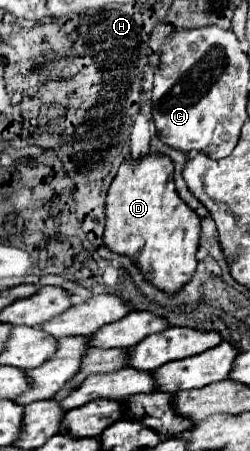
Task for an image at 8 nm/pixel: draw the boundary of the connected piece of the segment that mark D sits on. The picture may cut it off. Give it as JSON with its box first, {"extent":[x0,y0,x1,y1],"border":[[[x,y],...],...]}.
{"extent":[104,153,200,293],"border":[[[148,153],[140,159],[126,157],[106,195],[106,229],[104,229],[106,247],[110,247],[114,253],[128,255],[144,271],[146,279],[152,281],[158,289],[166,293],[176,293],[186,281],[190,281],[196,269],[198,241],[200,241],[200,217],[176,193],[172,159],[162,153]]]}

